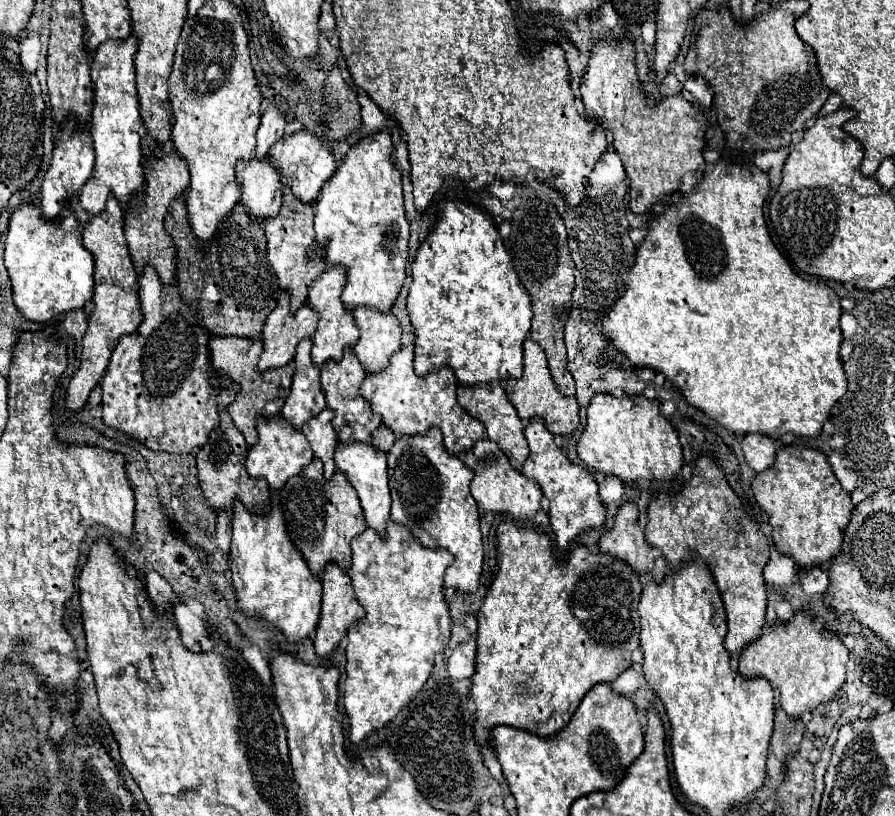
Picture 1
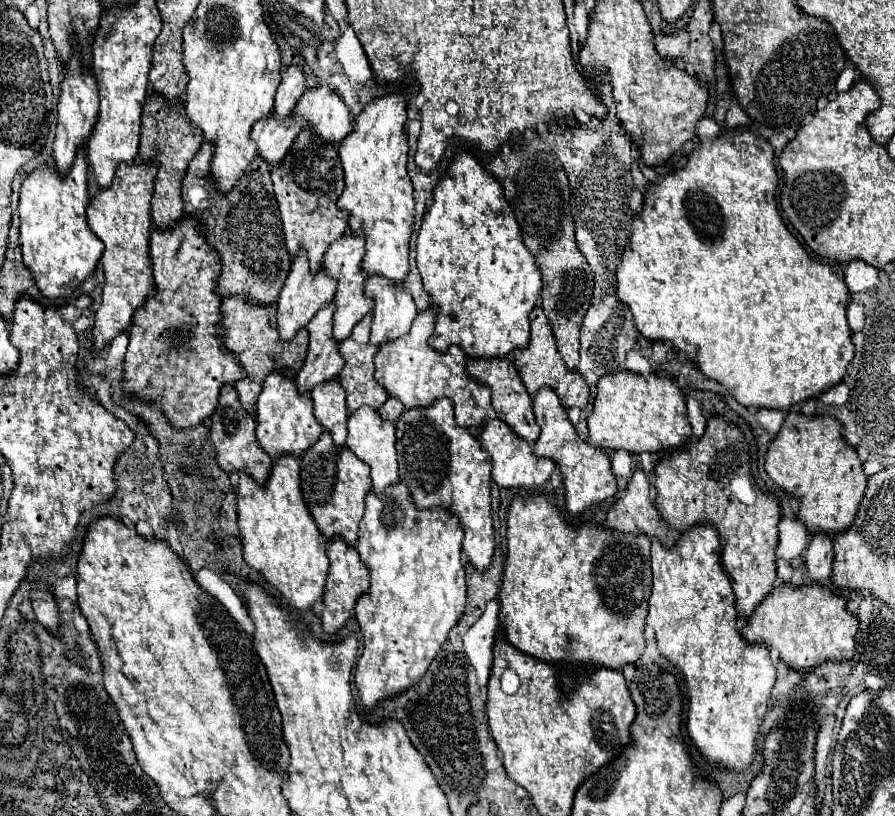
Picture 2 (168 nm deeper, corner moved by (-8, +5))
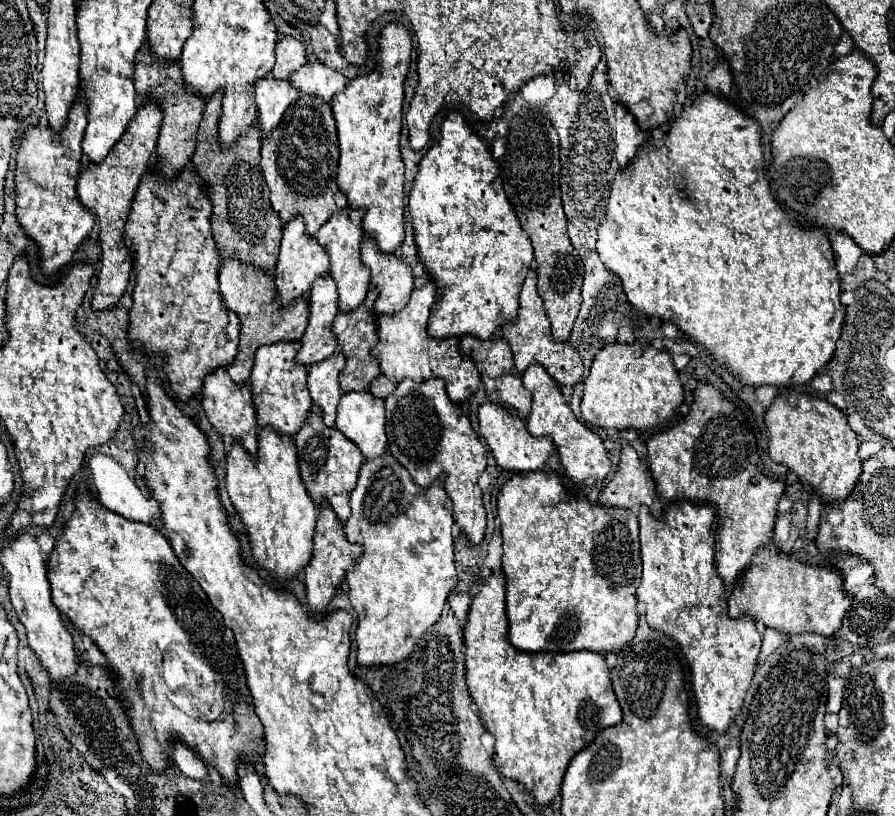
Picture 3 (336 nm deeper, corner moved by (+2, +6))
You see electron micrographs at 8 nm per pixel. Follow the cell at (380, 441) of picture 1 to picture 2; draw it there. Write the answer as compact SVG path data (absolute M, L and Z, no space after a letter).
M388 398L386 400L386 404L378 410L380 414L382 414L382 418L384 420L388 420L388 422L396 422L398 418L400 418L400 414L404 412L404 406L402 406L402 402L400 400L396 400L396 398Z

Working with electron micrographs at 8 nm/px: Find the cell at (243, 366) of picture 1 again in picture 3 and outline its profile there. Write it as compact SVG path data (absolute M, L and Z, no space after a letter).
M224 259L220 263L220 291L228 309L238 313L242 323L238 353L234 361L228 365L228 373L232 381L242 385L250 377L250 371L254 365L254 351L258 347L278 343L278 341L298 341L304 335L310 301L306 297L306 301L296 301L294 305L290 305L290 309L282 309L282 305L278 305L278 299L276 299L274 277L254 265L244 265L242 261L236 261L236 259Z

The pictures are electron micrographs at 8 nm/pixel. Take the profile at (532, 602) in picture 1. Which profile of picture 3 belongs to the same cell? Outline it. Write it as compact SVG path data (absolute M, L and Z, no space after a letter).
M538 471L514 473L498 493L510 641L522 651L586 649L594 653L616 653L634 639L638 627L636 589L642 575L638 517L628 509L592 505L584 495L574 497L566 489L556 471Z

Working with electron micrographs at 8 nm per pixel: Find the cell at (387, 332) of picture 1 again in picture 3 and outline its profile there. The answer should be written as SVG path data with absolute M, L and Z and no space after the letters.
M370 235L362 241L362 261L370 267L372 283L378 289L374 311L378 315L400 311L414 289L414 277L408 263L396 253L378 253L378 245L374 245L374 237Z

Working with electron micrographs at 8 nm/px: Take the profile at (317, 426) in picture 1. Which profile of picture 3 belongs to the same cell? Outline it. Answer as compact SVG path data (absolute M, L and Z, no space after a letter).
M336 349L334 357L328 357L326 361L314 363L308 367L308 389L312 395L312 401L322 407L324 411L324 423L328 427L334 427L336 419L336 407L342 397L342 389L338 383L338 373L344 367L344 355L340 349Z

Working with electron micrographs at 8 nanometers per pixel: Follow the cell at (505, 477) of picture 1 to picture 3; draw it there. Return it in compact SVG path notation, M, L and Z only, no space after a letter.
M484 401L478 409L478 419L480 419L480 433L486 439L498 467L506 471L538 471L544 467L550 453L554 451L554 443L550 441L550 437L530 437L526 421L520 419L514 411L506 409L504 405Z

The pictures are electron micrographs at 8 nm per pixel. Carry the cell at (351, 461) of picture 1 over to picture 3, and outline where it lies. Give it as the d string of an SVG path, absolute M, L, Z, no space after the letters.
M348 391L342 395L336 415L336 429L342 431L350 441L358 445L366 459L380 457L386 451L386 415L384 415L384 399L374 397L370 391Z

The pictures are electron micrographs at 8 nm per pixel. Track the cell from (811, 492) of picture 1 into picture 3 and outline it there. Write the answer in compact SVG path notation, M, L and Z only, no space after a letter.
M778 393L774 403L766 409L764 423L770 433L768 451L774 463L788 465L798 479L820 493L824 501L836 503L850 495L862 473L862 461L858 457L860 441L838 407L812 393Z

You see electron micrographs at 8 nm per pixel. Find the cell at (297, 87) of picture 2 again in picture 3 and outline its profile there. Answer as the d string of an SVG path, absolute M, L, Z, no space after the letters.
M282 37L276 47L276 65L272 69L274 77L290 79L290 75L306 63L306 43L294 37Z

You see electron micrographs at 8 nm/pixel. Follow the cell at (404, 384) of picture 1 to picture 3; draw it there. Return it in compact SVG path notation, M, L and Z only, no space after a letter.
M428 279L420 289L414 289L406 307L392 315L378 317L378 337L380 341L372 349L372 355L380 361L380 369L384 375L402 381L406 377L414 381L426 381L430 377L442 377L448 389L448 397L456 403L462 403L472 393L478 391L480 373L476 365L460 351L460 337L434 339L428 335L428 315L434 303L436 283Z

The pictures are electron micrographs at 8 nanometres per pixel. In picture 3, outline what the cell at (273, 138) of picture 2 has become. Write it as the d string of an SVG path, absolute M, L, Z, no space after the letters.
M272 75L264 77L256 85L256 105L258 105L258 123L262 135L270 135L270 131L280 123L284 111L298 99L298 89L290 85L290 81L276 79Z

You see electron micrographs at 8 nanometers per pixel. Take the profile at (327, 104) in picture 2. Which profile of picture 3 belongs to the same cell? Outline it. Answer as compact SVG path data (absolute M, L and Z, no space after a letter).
M322 61L304 63L302 69L298 69L298 73L294 73L294 77L290 77L290 81L302 93L318 95L324 101L332 101L332 97L336 93L340 93L348 83L348 79L342 73L324 65Z

